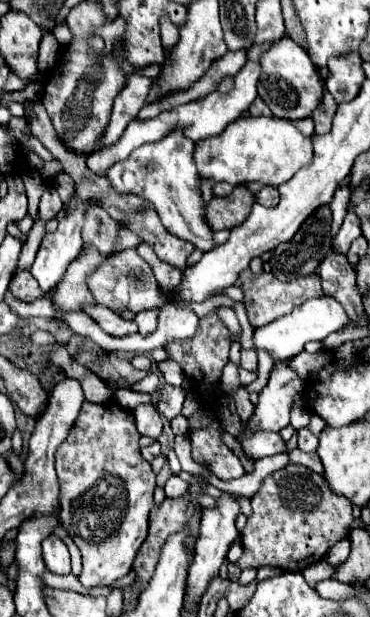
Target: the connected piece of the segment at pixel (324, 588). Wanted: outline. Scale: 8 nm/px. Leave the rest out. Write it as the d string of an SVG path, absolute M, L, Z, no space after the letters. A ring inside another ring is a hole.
M326 579L326 581L320 581L314 585L314 589L322 595L322 597L328 597L328 599L344 599L344 597L352 597L352 587L346 585L346 583L340 583L336 579Z

